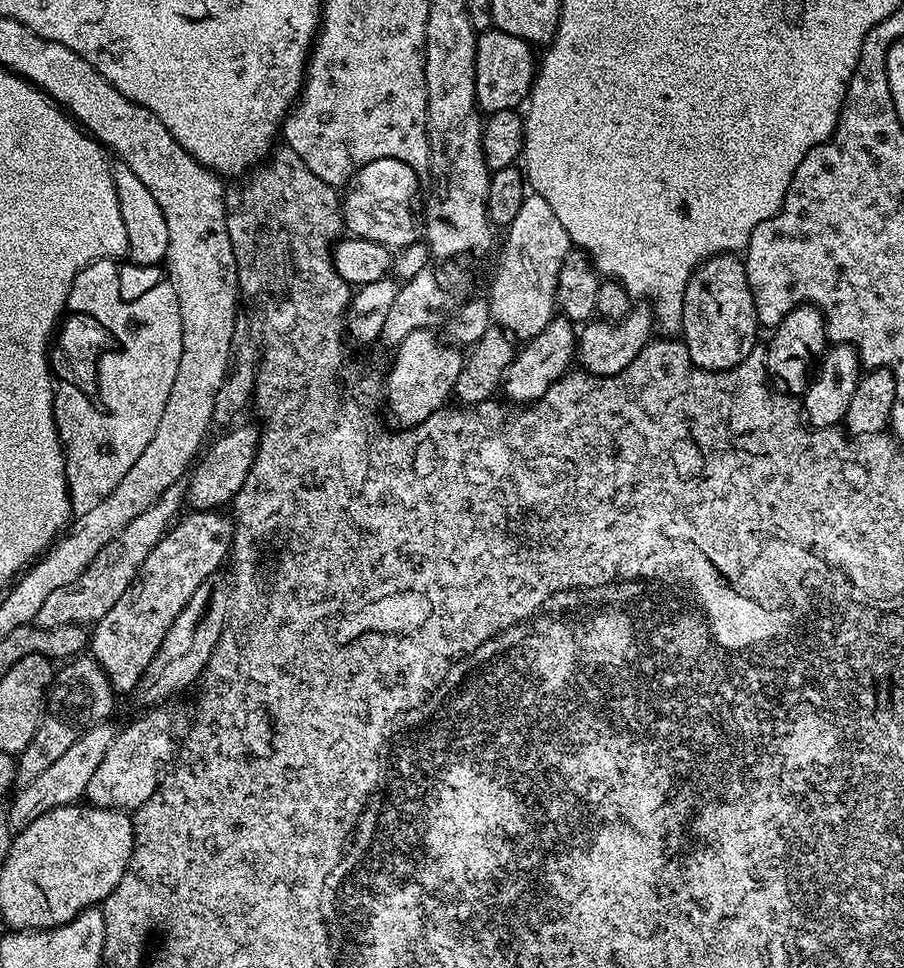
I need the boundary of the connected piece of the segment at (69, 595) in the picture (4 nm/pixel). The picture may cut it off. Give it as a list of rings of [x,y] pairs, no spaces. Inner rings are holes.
[[[183,483],[166,489],[155,504],[142,514],[138,514],[138,518],[134,518],[134,522],[130,522],[130,526],[126,526],[122,534],[115,536],[101,550],[88,571],[71,587],[55,590],[50,594],[35,618],[36,627],[54,628],[67,624],[95,625],[96,621],[103,618],[113,608],[114,602],[118,602],[118,598],[122,598],[122,594],[126,594],[128,587],[135,582],[146,558],[154,550],[154,546],[158,546],[160,539],[168,533],[168,529],[173,527],[174,521],[181,515],[180,507],[185,507],[185,504],[186,488]]]

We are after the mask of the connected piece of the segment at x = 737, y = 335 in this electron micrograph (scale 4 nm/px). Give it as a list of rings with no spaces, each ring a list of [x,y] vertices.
[[[736,254],[712,256],[688,279],[682,310],[682,339],[693,362],[711,372],[737,368],[757,347],[756,307],[744,261]]]

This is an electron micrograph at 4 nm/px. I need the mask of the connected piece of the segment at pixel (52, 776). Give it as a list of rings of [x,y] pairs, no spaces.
[[[92,730],[85,731],[70,746],[66,754],[11,797],[12,805],[7,805],[6,811],[8,822],[13,829],[22,829],[30,822],[34,822],[34,818],[64,804],[75,804],[84,796],[86,786],[90,786],[90,778],[94,778],[94,770],[98,770],[98,762],[102,762],[106,747],[105,741],[96,740],[96,734]]]

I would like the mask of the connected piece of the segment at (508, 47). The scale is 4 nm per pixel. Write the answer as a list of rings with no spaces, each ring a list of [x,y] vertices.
[[[499,30],[482,32],[476,38],[476,106],[481,113],[491,114],[507,108],[515,109],[516,103],[523,101],[532,91],[532,82],[536,79],[537,57],[532,57],[533,45],[528,41],[511,36]]]

